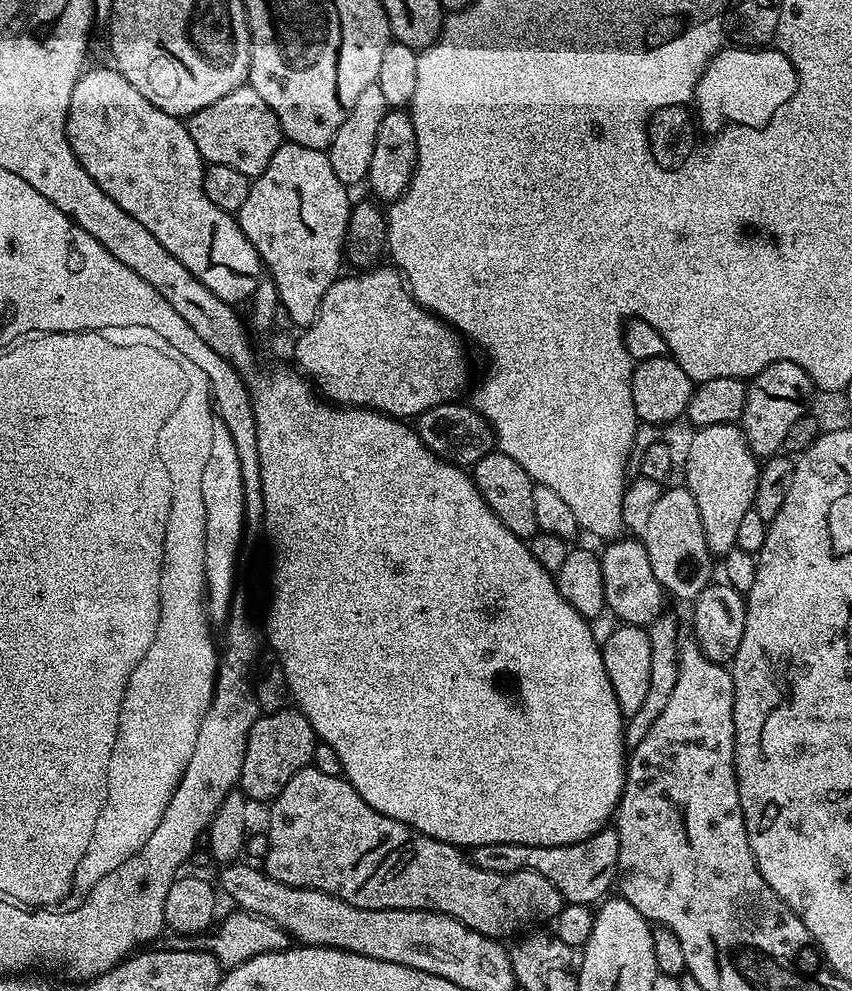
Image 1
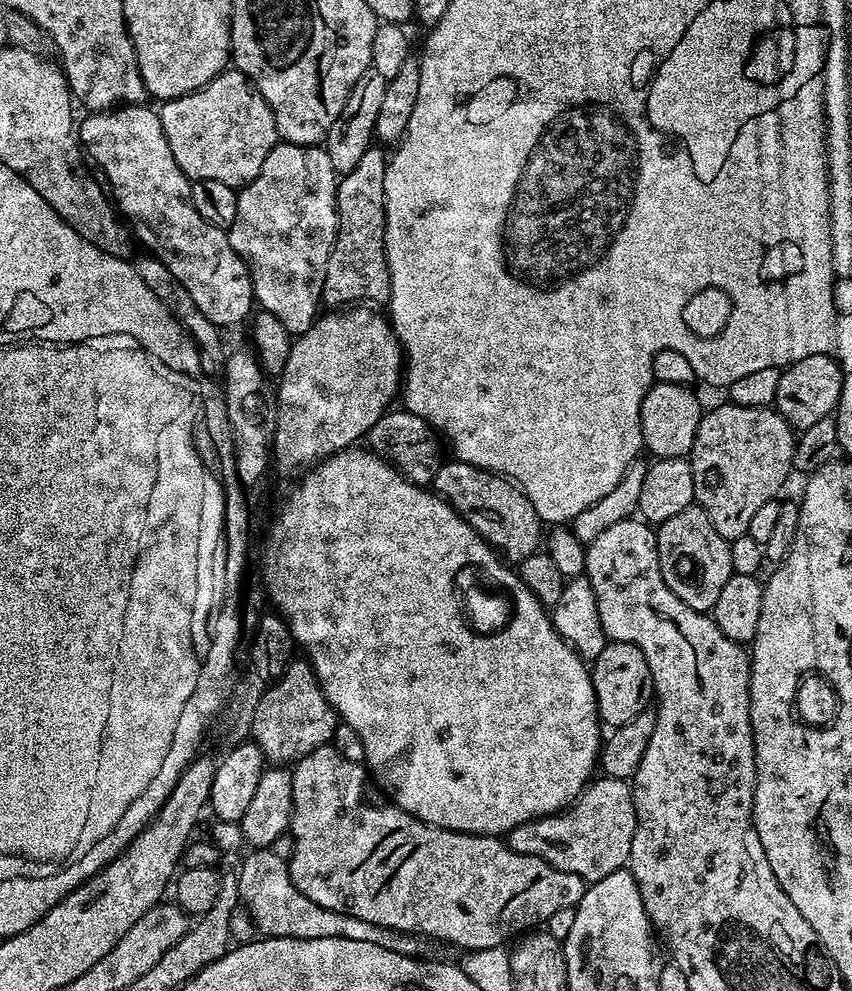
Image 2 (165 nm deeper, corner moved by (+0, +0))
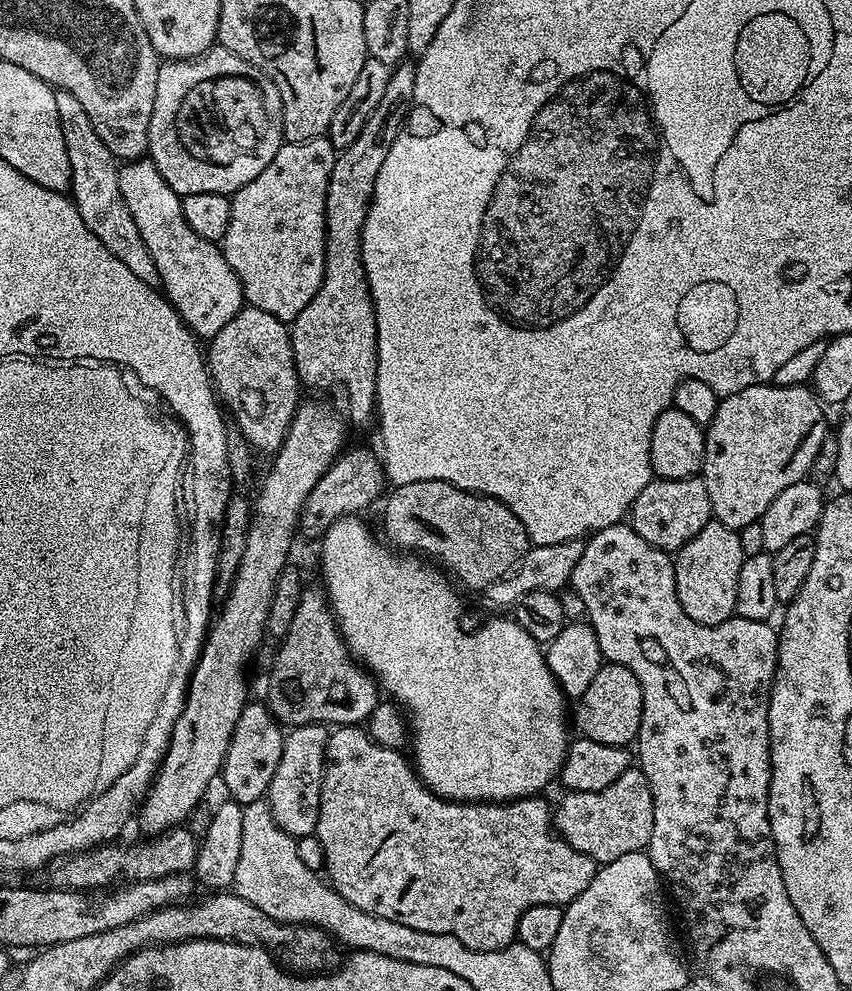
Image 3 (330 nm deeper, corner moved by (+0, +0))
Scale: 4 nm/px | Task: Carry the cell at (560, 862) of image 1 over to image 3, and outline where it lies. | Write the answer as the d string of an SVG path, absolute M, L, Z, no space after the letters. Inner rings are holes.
M633 766L618 782L610 782L606 790L564 794L560 805L554 808L554 828L574 850L586 854L600 866L622 858L622 854L645 851L654 830L654 798L646 774Z

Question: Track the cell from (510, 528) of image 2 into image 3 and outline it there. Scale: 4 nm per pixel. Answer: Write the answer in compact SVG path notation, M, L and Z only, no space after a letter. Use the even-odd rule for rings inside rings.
M445 480L395 485L387 493L383 504L384 532L393 540L391 543L405 553L423 554L431 558L457 585L465 584L468 588L488 589L494 582L503 580L513 571L530 547L526 526L522 526L514 510L510 510L494 498L467 492Z

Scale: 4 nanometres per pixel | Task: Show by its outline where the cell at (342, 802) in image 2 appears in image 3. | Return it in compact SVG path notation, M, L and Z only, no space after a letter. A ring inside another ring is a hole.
M336 726L331 729L325 748L325 770L321 784L321 802L315 835L322 842L324 868L330 887L350 906L366 910L378 918L390 918L390 922L402 922L410 930L422 930L426 934L450 934L470 950L502 950L516 940L518 922L530 906L559 904L567 906L596 877L597 863L586 854L574 850L554 831L554 812L539 795L525 796L523 800L507 802L461 802L444 800L431 792L420 780L409 757L403 751L376 744L374 738L360 726Z

